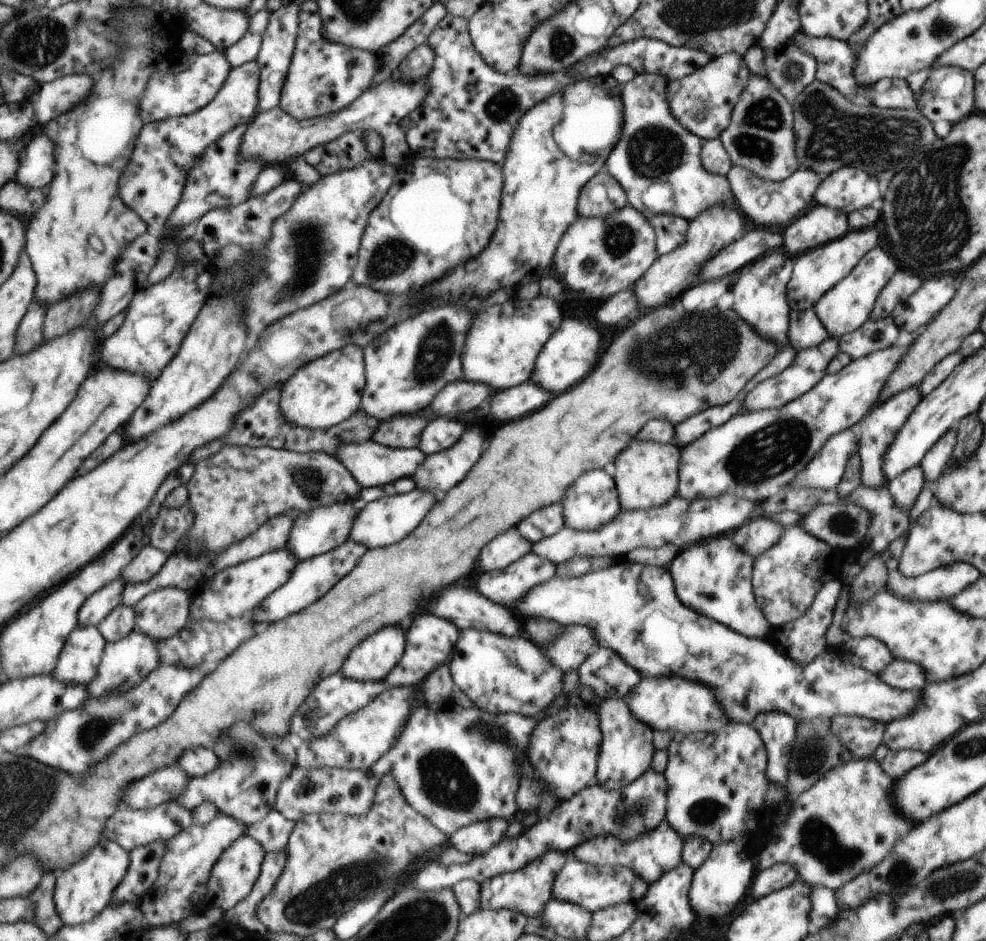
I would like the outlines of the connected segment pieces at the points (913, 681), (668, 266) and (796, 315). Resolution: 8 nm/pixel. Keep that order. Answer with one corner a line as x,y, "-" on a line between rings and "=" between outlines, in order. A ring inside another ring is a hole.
895,658
877,676
886,685
902,691
921,689
925,685
924,672
918,665
=
720,205
707,211
703,211
695,219
688,223
687,232
684,234
683,246
677,246
666,255
658,255
651,270
647,270
647,276
639,280
639,284
633,284
635,288
635,300
639,300
639,306
661,306
667,300
673,300
683,290
695,286
698,281
697,272
714,255
717,255
727,244
731,244
741,230
741,218
729,205
=
812,308
805,310
790,309
790,312
791,333
788,334
788,338
789,346
795,352
815,346
828,337
827,331
823,328

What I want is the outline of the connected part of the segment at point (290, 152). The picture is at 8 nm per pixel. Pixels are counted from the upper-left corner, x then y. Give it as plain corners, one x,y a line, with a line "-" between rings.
394,73
378,85
368,88
353,104
342,111
329,113
317,119
300,121
279,107
269,112
259,112
248,125
248,131
241,143
242,158
260,159
265,166
282,166
291,159
305,156
306,152
313,151
314,148
325,147
347,133
356,132
356,135
359,135
375,132
382,140
381,158
389,162
389,165
397,166
409,150
404,134
398,131
398,123
415,108
422,106
428,91
426,76
410,83
399,79
398,76
399,74

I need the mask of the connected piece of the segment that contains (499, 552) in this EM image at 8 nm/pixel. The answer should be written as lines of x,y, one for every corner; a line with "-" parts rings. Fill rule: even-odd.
511,528
511,532
503,532
503,536
497,536
487,544
487,548
483,548
483,556
479,556
481,573
503,570
529,553
530,546
531,542
519,536
515,528

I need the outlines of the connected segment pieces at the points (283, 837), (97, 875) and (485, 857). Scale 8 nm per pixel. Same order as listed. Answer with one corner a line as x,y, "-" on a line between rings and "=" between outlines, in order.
273,810
265,820
249,827
247,834
254,837
266,853
281,852
287,848
296,822
287,820
283,813
=
103,838
103,844
99,844
99,848
95,848
95,852
87,856
87,860
81,860
79,864
75,864
75,868
69,868
56,880
54,899
64,924
82,925
91,922
100,912
105,911
113,902
115,891
129,870
130,852
118,842
=
653,769
644,772
633,783
626,784
621,789
606,789
597,783
592,784
561,802
547,820
537,821
524,828
518,837
503,837
489,851
475,855
467,864
445,867
438,861
429,862
425,868
417,872
415,878
406,880
407,885
420,891
430,891
450,889
455,883
469,879
479,886
494,876
518,871
526,864
539,859
547,851
569,855
578,844
585,843
587,839
595,836
612,836
621,843
629,843
660,826
666,813
666,790
663,773
657,774

